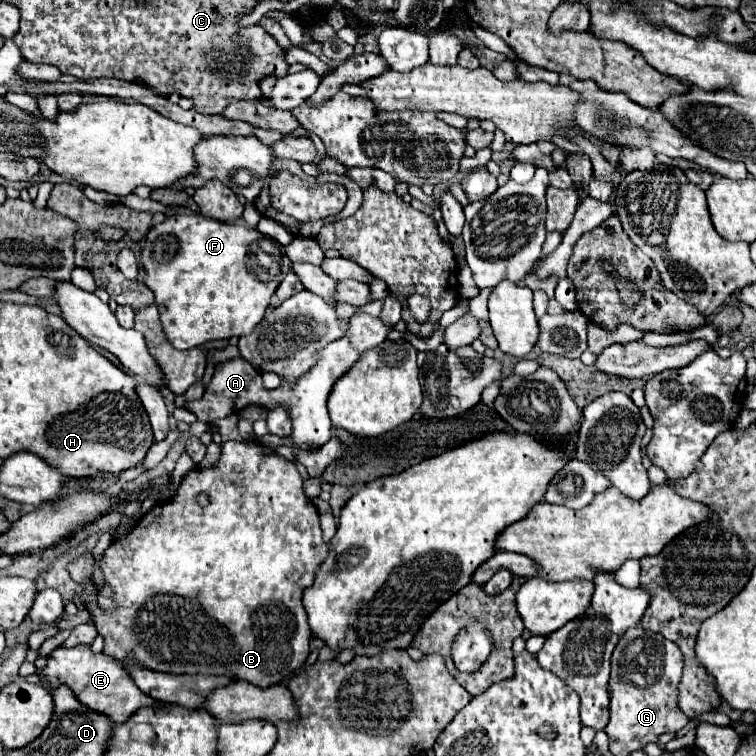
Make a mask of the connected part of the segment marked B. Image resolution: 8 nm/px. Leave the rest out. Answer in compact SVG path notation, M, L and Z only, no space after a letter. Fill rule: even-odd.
M224 442L222 444L222 456L216 466L212 468L194 468L180 484L178 494L154 506L142 520L136 524L136 528L112 542L112 546L104 552L102 558L102 570L106 576L106 584L114 590L114 600L118 604L118 610L112 616L106 616L102 610L96 610L92 614L92 620L98 628L98 634L104 636L104 652L116 658L118 662L126 664L128 652L136 654L136 660L144 664L150 670L156 672L168 672L168 674L204 674L204 676L226 676L232 680L244 680L260 688L268 688L272 684L278 684L284 676L292 674L296 668L300 668L308 658L308 642L310 642L310 628L306 620L306 612L302 606L302 592L312 584L314 570L318 564L326 558L328 544L324 544L322 528L320 528L320 516L310 498L306 498L302 490L302 478L294 466L294 462L284 460L276 456L272 450L258 446L258 442ZM200 492L206 492L210 496L210 504L206 508L200 508L196 504L196 496ZM162 594L182 596L182 598L162 598ZM208 618L212 620L212 630L204 628L208 624ZM214 620L222 624L230 636L214 636Z

